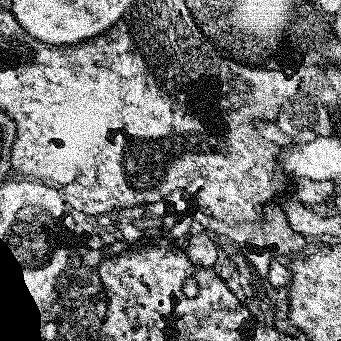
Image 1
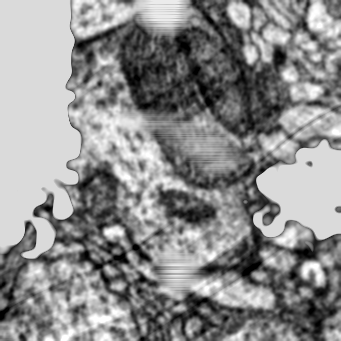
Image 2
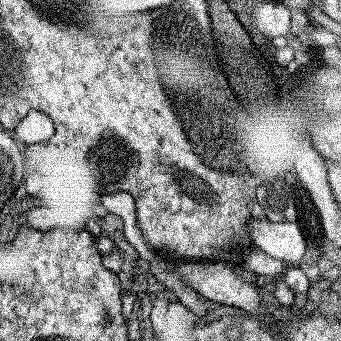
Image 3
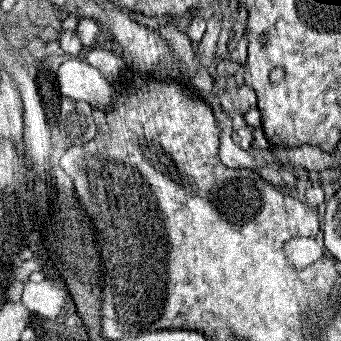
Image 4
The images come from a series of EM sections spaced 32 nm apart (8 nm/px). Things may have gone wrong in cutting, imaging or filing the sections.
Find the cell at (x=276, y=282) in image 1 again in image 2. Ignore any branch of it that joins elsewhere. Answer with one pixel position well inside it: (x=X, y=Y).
(x=194, y=325)

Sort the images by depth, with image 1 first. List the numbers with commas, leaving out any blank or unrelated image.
1, 4, 3, 2

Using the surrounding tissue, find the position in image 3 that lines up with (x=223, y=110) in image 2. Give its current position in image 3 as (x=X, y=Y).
(x=248, y=99)

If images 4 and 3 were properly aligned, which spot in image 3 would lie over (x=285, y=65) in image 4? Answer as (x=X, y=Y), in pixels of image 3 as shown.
(x=82, y=298)

